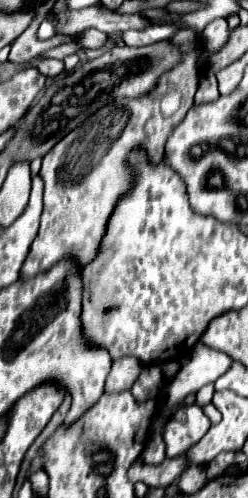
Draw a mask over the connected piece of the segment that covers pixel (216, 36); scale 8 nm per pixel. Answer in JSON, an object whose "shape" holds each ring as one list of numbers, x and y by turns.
{"shape":[[217,18,210,22,200,35,204,46,212,53,220,50,229,37,228,23,225,18]]}

